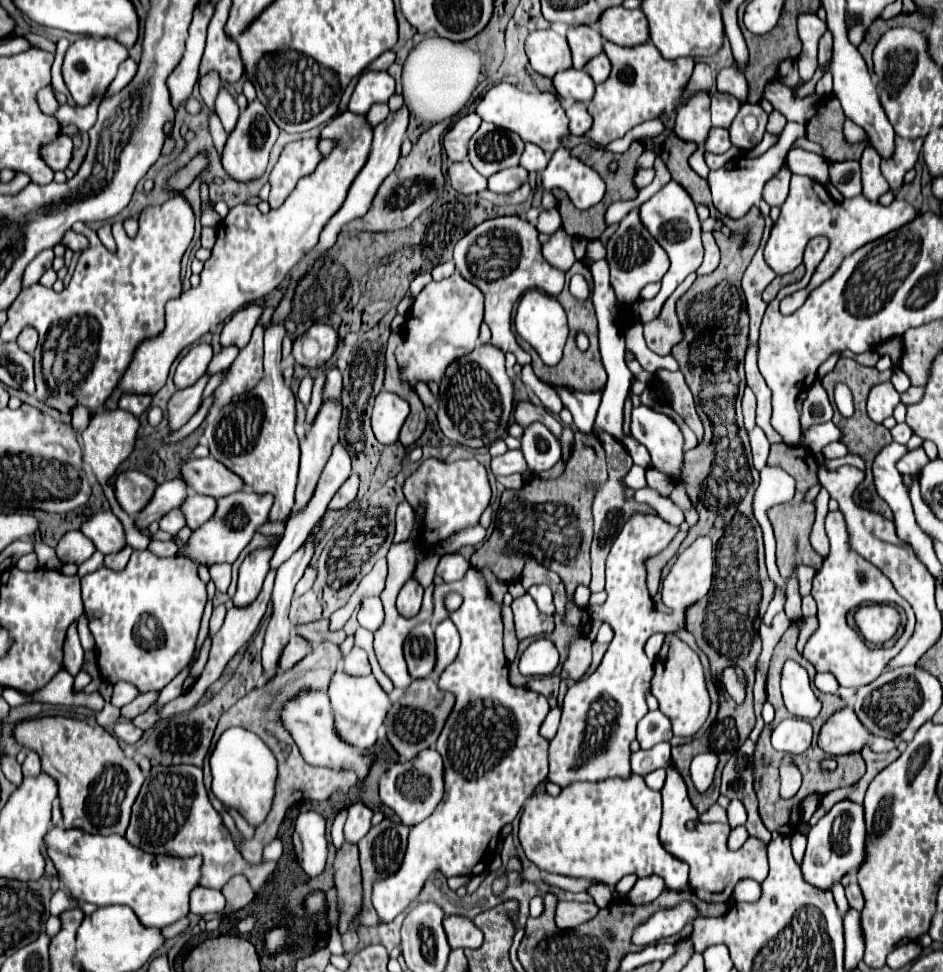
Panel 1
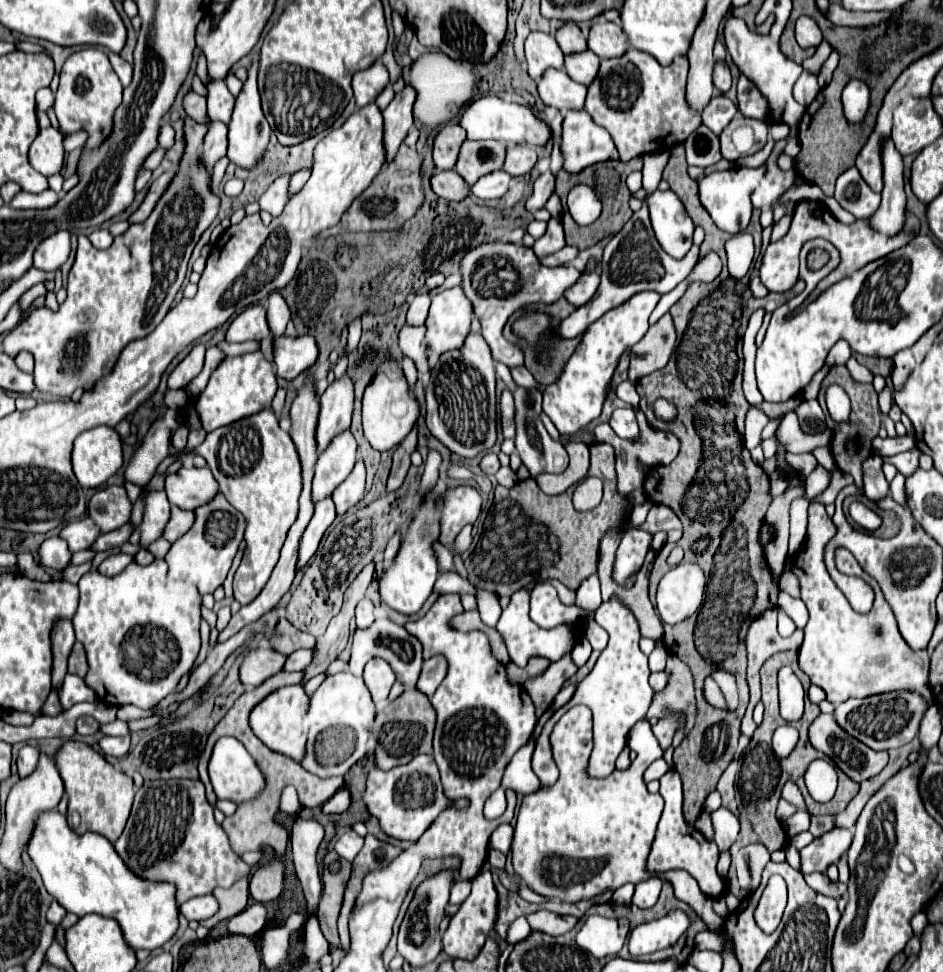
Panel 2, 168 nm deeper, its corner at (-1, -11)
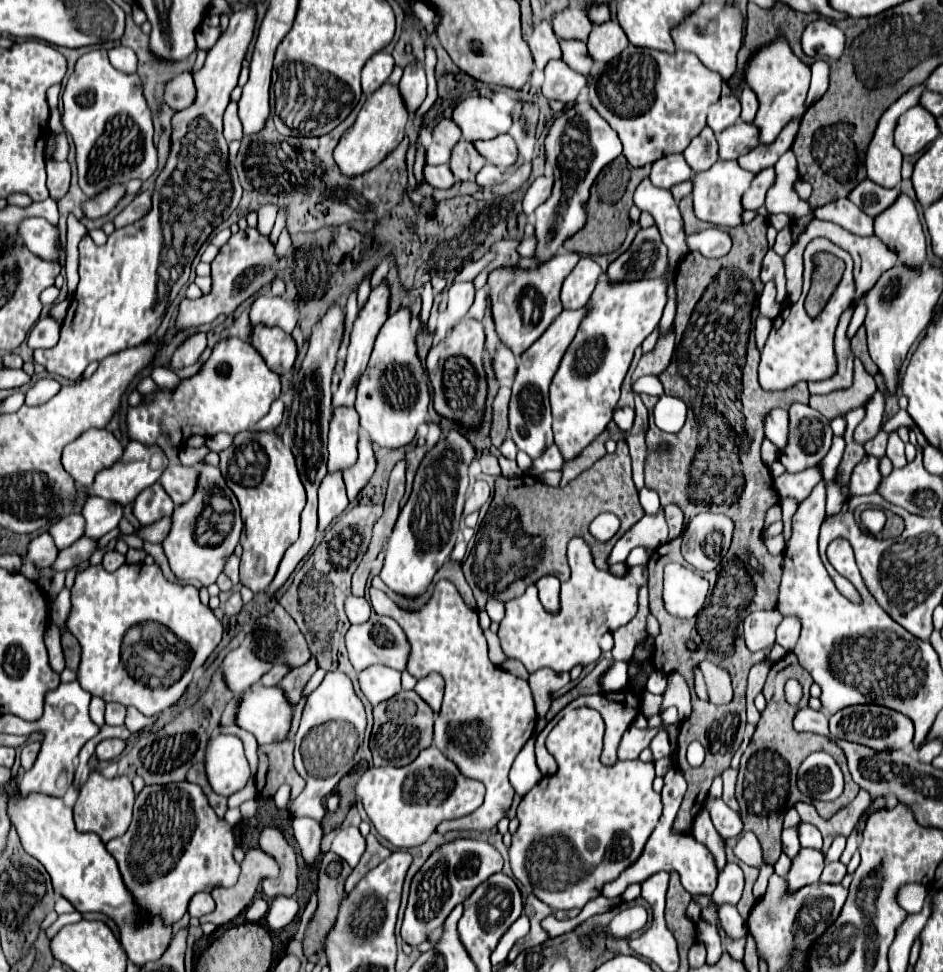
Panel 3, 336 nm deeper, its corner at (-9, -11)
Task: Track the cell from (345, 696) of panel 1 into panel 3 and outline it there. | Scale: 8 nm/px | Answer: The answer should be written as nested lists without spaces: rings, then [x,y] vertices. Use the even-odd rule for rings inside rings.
[[[340,671],[326,673],[318,689],[308,695],[300,719],[300,729],[294,737],[294,767],[298,775],[306,781],[306,789],[292,803],[290,813],[294,817],[312,817],[316,821],[322,821],[326,813],[322,799],[330,795],[336,783],[356,765],[354,755],[360,747],[358,735],[364,733],[364,727],[366,727],[364,705],[354,693],[348,675]]]

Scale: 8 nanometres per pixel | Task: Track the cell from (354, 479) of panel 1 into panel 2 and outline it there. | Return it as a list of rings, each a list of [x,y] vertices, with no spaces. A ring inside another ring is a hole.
[[[358,461],[354,471],[350,473],[350,477],[346,479],[346,483],[342,483],[332,495],[332,501],[336,505],[338,515],[344,515],[348,509],[352,509],[362,499],[362,495],[364,495],[364,477],[366,477],[364,463]]]

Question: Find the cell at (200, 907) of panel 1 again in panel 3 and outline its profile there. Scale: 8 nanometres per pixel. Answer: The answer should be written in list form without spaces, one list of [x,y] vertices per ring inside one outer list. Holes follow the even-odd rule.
[[[196,893],[190,899],[190,905],[188,905],[190,917],[202,917],[210,911],[214,911],[214,899],[210,897],[210,893]]]

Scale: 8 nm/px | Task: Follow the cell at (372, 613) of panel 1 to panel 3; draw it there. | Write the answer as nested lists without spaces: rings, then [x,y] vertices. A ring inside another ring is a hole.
[[[350,595],[344,601],[344,611],[346,611],[346,617],[348,617],[350,623],[364,623],[370,617],[372,607],[364,597]]]

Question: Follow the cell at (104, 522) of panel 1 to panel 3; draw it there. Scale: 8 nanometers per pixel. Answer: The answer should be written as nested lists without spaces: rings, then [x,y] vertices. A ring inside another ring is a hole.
[[[72,513],[72,515],[66,515],[62,517],[60,521],[56,521],[48,533],[52,535],[54,539],[54,545],[58,549],[64,549],[64,547],[70,547],[76,539],[80,539],[84,535],[84,519],[82,515],[78,513]]]

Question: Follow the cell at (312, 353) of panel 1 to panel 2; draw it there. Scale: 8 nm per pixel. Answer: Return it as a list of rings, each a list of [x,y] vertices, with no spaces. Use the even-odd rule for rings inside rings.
[[[312,335],[280,337],[274,341],[274,363],[282,379],[294,379],[318,361],[318,343]]]

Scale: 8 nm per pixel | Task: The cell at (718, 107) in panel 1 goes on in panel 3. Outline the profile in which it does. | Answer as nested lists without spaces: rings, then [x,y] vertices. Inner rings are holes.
[[[736,95],[720,97],[718,103],[714,103],[708,109],[708,127],[716,133],[724,131],[726,127],[740,121],[740,101]]]

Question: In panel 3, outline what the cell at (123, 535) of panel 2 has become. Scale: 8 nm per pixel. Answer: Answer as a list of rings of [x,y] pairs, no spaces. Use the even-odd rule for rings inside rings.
[[[82,537],[82,539],[78,539],[78,543],[72,543],[70,547],[58,551],[58,559],[50,565],[50,569],[54,573],[56,571],[68,571],[74,565],[86,561],[94,551],[96,551],[96,541]]]

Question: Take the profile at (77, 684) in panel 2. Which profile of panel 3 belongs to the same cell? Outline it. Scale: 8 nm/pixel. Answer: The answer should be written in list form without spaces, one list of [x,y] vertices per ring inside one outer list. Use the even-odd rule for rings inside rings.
[[[78,681],[60,683],[54,691],[46,693],[44,715],[38,721],[34,721],[36,729],[44,735],[42,749],[40,749],[38,759],[32,765],[32,769],[28,769],[20,781],[22,795],[28,795],[34,791],[34,793],[46,793],[46,795],[54,795],[54,797],[64,797],[64,793],[68,791],[68,787],[74,781],[74,771],[76,771],[74,759],[78,757],[78,751],[84,747],[86,741],[90,741],[100,731],[88,715],[90,699],[92,699],[92,695],[86,689],[82,689]],[[66,707],[72,707],[70,719],[64,715]]]

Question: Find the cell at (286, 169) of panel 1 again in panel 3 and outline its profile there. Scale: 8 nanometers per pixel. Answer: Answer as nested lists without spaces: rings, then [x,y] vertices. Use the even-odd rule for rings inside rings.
[[[266,205],[258,211],[258,227],[256,229],[260,235],[270,235],[276,215],[278,215],[278,207],[274,207],[274,205]]]

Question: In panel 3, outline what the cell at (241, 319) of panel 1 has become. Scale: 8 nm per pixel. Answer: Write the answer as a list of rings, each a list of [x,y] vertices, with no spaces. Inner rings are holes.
[[[260,295],[252,305],[250,323],[264,323],[268,327],[280,327],[286,333],[292,333],[298,325],[298,303],[286,297]]]

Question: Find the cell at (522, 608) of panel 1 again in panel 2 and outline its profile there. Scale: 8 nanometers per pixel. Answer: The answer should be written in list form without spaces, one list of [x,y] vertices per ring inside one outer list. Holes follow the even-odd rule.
[[[520,589],[520,591],[516,591],[512,595],[510,605],[502,611],[502,617],[500,617],[498,625],[496,625],[496,629],[502,633],[502,637],[506,641],[506,647],[508,647],[512,663],[516,663],[518,667],[526,667],[528,659],[534,657],[534,655],[548,657],[550,661],[558,661],[576,643],[576,633],[578,633],[578,631],[570,631],[566,625],[564,627],[562,625],[554,627],[554,629],[542,629],[542,627],[538,627],[528,617],[528,591],[524,591],[524,589]]]

